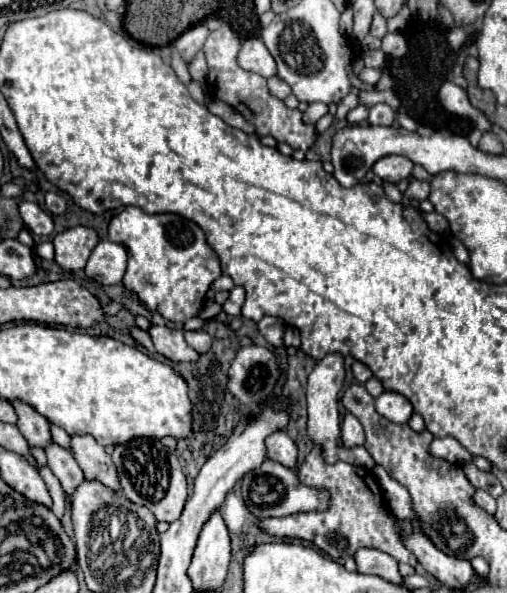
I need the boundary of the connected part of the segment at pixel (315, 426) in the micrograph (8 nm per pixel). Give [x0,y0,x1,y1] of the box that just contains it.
[307,353,375,470]

